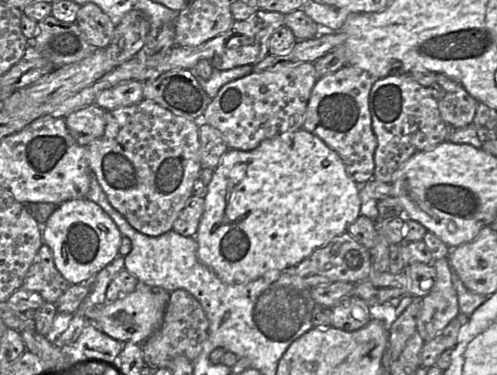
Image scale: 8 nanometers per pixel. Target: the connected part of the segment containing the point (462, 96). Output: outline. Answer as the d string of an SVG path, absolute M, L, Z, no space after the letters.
M461 87L455 92L446 92L445 96L438 100L438 108L446 124L463 128L473 123L478 103Z

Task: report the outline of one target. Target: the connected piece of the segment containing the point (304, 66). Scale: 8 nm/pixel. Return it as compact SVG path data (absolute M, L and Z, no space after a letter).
M313 63L284 64L251 72L221 87L202 121L219 130L229 149L251 151L266 139L303 128L307 104L317 81Z

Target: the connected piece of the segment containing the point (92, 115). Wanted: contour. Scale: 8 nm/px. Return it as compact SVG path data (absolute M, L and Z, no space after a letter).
M95 104L83 107L66 116L67 130L76 143L86 147L101 137L106 126L107 111Z

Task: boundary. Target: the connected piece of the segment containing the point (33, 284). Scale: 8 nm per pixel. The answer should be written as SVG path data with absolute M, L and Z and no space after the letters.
M43 243L20 289L36 292L44 301L55 304L69 286L69 282L55 267L51 249Z

